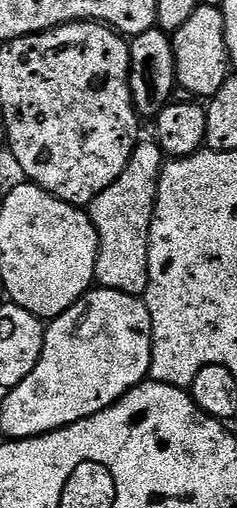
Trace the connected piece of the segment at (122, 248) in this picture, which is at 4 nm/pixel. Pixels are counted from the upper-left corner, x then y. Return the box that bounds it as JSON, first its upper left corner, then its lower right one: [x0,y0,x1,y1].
[90,141,166,296]

